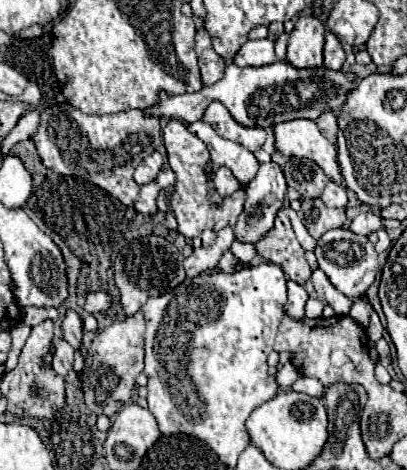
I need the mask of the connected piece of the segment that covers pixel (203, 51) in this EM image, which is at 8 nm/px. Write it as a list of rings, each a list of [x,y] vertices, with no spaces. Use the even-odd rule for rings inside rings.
[[[199,25],[197,29],[197,37],[195,37],[195,53],[199,59],[199,69],[201,69],[201,79],[205,85],[213,85],[223,77],[223,69],[225,69],[225,61],[223,57],[219,57],[211,45],[211,37],[205,31],[203,25]]]

